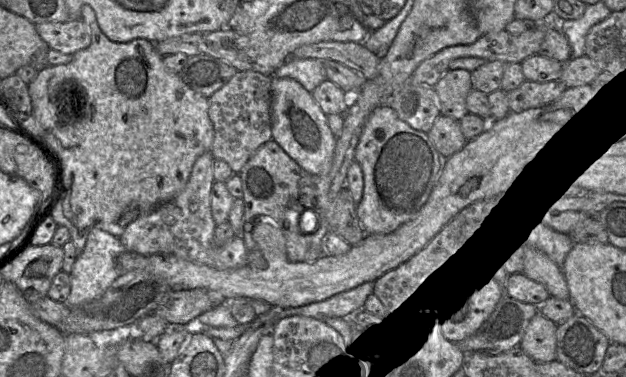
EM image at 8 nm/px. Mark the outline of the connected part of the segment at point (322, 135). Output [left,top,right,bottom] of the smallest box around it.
[271,76,337,175]

